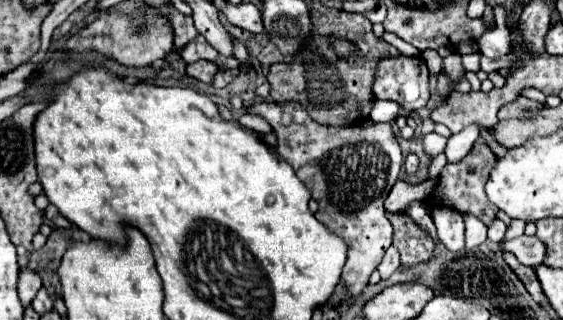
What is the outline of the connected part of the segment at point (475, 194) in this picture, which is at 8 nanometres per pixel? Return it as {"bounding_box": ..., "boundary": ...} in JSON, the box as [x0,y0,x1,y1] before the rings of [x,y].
{"bounding_box":[426,142,498,224],"boundary":[[[476,142],[474,148],[470,150],[468,156],[464,156],[458,164],[446,164],[440,172],[440,186],[438,186],[438,194],[434,200],[426,200],[430,206],[448,206],[454,208],[462,214],[472,214],[478,220],[482,220],[484,224],[490,224],[496,218],[498,208],[488,200],[484,186],[488,180],[488,172],[494,166],[496,156],[486,148],[486,144]]]}

